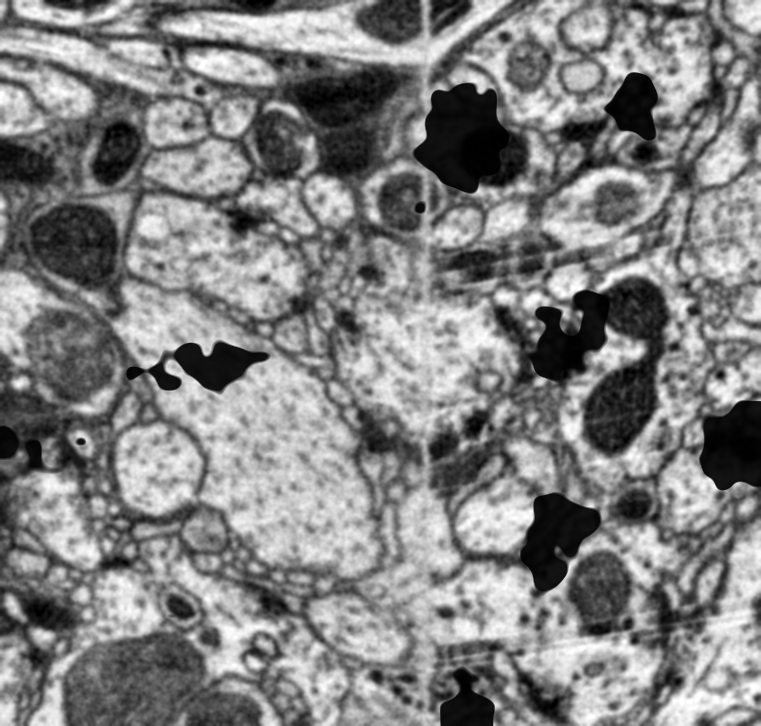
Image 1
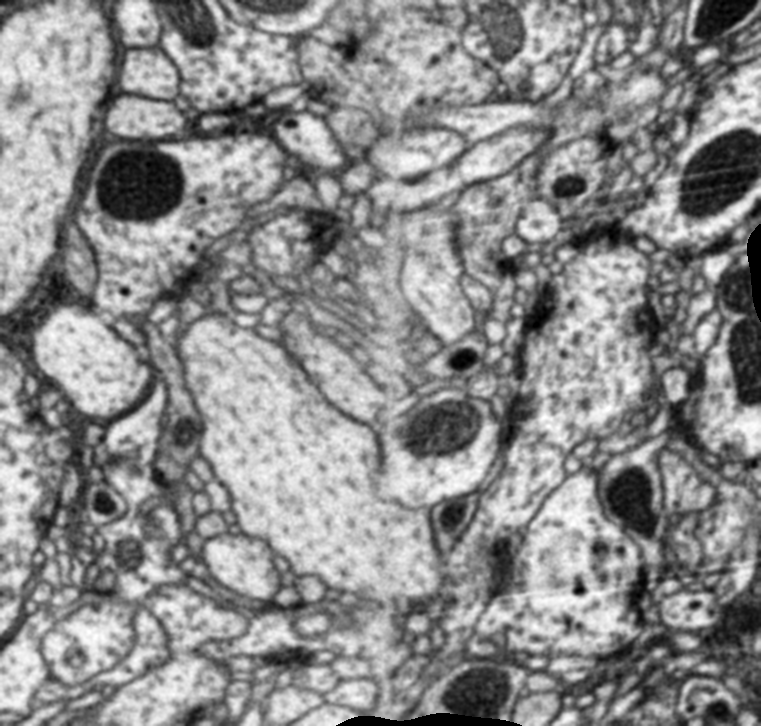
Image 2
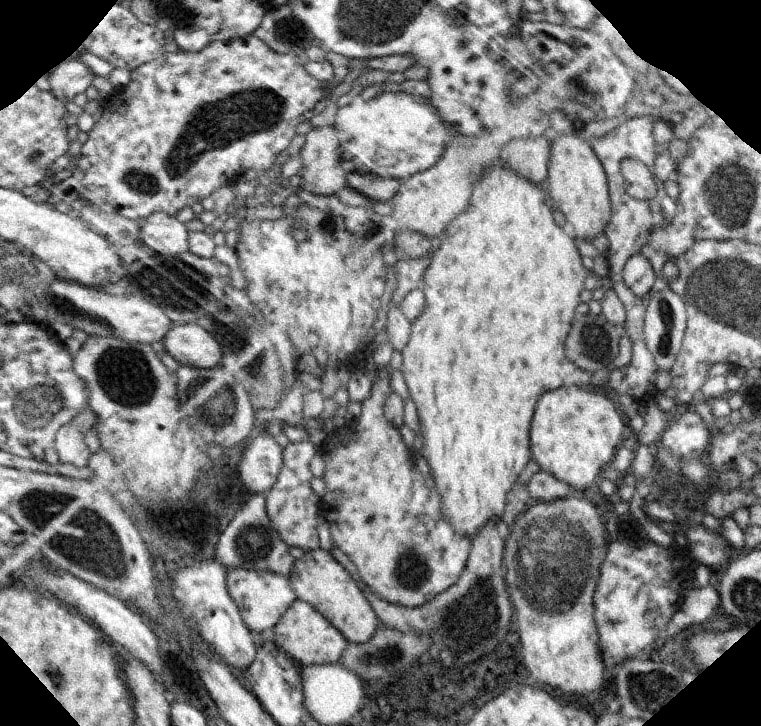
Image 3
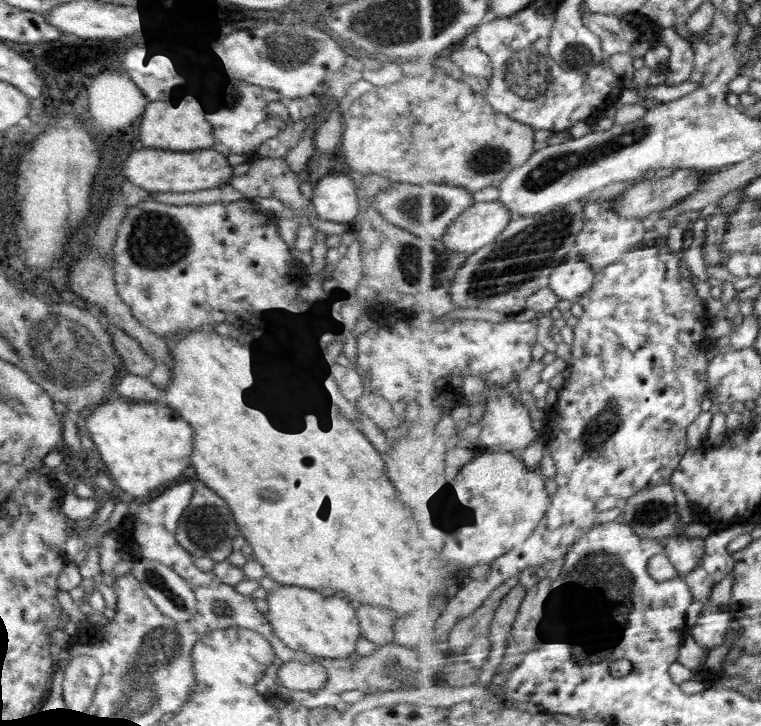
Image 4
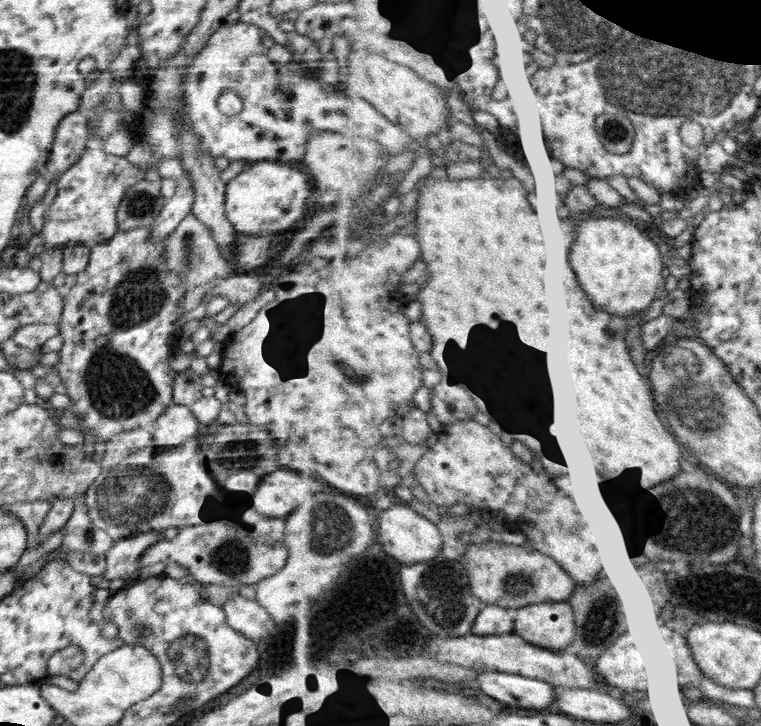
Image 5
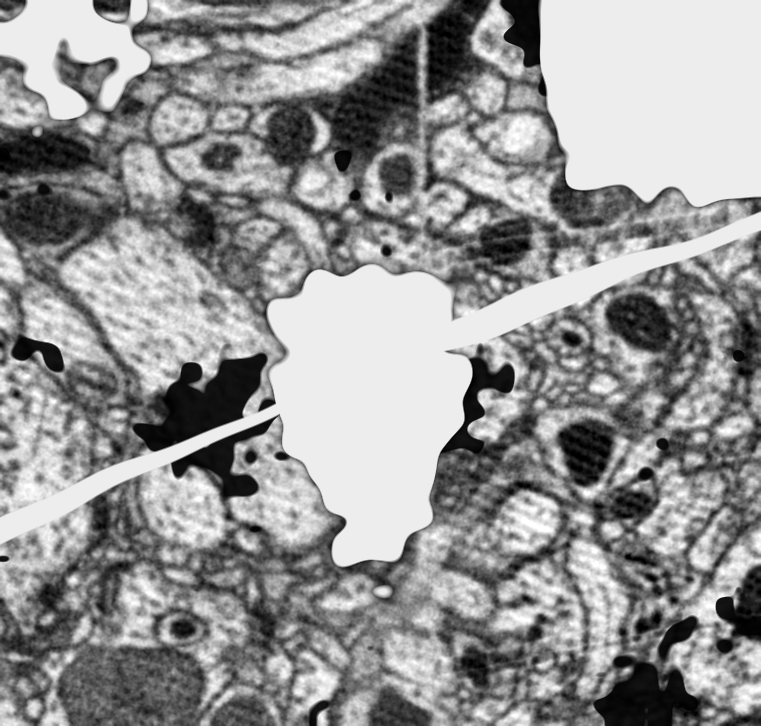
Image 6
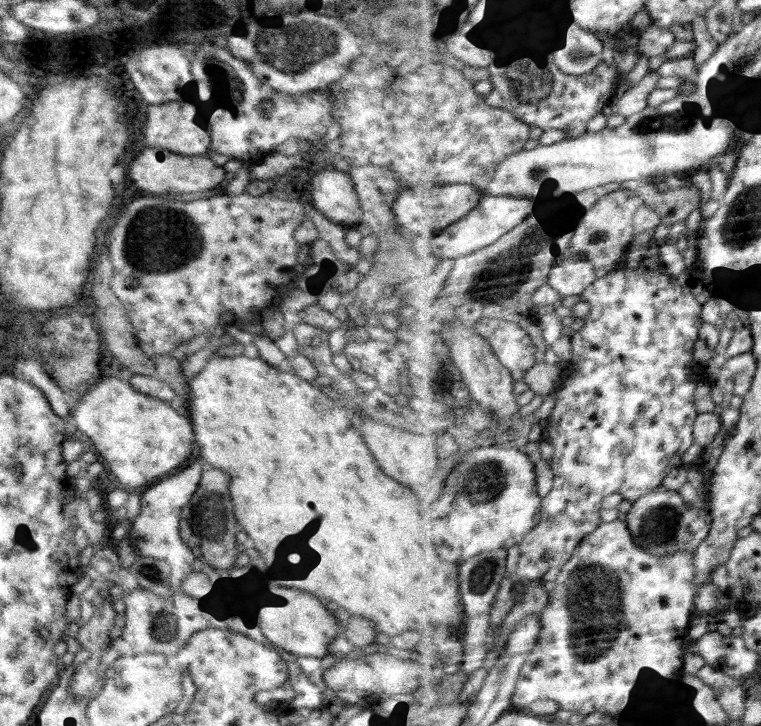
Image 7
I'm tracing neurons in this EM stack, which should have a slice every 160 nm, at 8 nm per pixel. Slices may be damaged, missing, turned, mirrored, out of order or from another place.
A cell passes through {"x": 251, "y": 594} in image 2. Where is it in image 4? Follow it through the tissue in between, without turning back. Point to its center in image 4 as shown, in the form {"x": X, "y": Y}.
{"x": 327, "y": 627}

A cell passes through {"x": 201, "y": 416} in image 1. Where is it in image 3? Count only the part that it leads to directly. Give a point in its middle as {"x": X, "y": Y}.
{"x": 501, "y": 288}

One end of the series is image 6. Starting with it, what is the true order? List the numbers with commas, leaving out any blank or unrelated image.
6, 5, 1, 3, 4, 7, 2

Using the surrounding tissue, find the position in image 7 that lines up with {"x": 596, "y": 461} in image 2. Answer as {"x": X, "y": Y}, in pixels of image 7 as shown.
{"x": 632, "y": 508}

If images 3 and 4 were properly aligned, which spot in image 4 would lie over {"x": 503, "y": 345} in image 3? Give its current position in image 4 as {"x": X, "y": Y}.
{"x": 263, "y": 461}

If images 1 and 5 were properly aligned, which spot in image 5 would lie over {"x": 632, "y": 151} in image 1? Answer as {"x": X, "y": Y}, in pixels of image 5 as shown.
{"x": 99, "y": 548}

